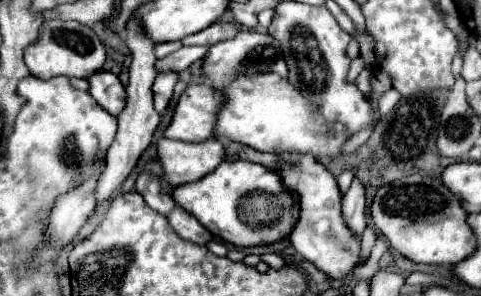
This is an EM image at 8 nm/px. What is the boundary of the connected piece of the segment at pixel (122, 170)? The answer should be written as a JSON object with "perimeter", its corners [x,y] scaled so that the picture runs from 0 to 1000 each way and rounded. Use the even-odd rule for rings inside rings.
{"perimeter":[[[281,64],[264,71],[260,145],[277,179],[277,213],[272,213],[272,240],[268,240],[268,287],[264,287],[264,361],[243,395],[243,409],[247,409],[243,463],[231,490],[231,503],[222,503],[218,571],[214,571],[214,584],[202,611],[202,632],[198,632],[198,706],[227,693],[235,659],[247,645],[247,625],[268,598],[272,571],[285,557],[285,537],[293,530],[293,517],[310,497],[318,443],[331,422],[331,389],[318,361],[318,307],[314,307],[314,287],[326,260],[326,247],[322,247],[322,206],[326,199],[318,186],[318,145],[301,125],[297,98],[289,91],[289,71],[281,71]]]}

